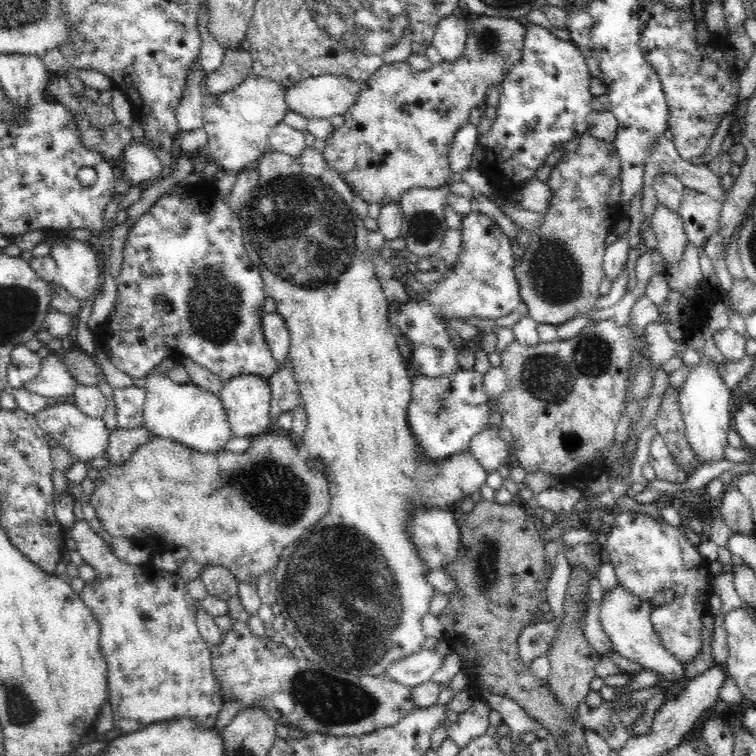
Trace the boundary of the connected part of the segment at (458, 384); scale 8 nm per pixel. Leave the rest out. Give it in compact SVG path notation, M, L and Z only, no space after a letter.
M462 367L444 377L424 377L422 373L411 376L407 423L422 455L430 463L440 463L454 454L464 453L475 436L489 428L489 400L483 380L480 372Z

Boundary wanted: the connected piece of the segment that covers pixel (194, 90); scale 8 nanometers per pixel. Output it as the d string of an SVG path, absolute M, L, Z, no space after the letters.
M198 64L188 74L188 78L184 82L185 90L176 110L177 125L180 132L202 128L202 100L204 94L206 94L204 91L206 72L202 65Z

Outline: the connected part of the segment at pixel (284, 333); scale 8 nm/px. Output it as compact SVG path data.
M276 311L264 313L262 328L274 360L277 364L286 362L286 356L289 356L291 340L283 316L280 316Z

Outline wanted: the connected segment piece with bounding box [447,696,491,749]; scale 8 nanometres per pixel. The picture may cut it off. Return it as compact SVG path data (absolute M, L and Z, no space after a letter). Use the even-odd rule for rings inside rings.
M478 696L469 708L470 710L460 715L456 724L450 725L447 736L458 748L464 748L472 738L486 735L491 711L488 703L488 700Z

